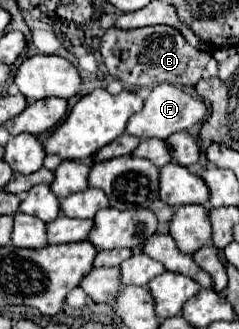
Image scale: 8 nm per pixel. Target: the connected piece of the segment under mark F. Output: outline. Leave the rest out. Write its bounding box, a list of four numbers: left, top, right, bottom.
[127,83,207,139]

